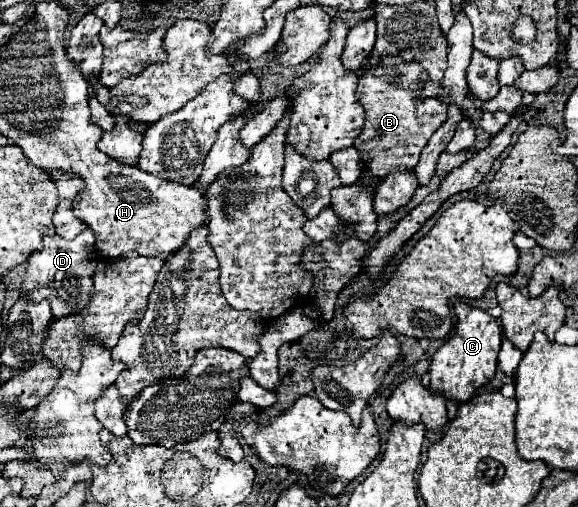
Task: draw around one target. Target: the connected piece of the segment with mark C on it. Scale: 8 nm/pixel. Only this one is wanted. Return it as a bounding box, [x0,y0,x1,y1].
[429,299,501,403]

